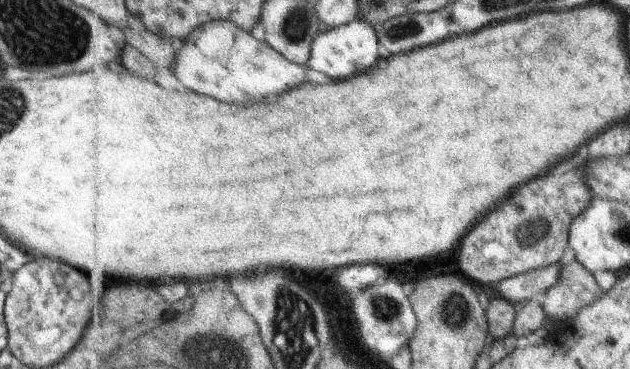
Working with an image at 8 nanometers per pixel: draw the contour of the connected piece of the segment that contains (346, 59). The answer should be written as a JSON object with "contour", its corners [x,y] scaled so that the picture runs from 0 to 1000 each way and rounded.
{"contour":[[[567,49],[560,60],[513,81],[502,95],[490,182],[511,195],[527,217],[540,220],[592,184],[608,149],[610,136],[603,119],[600,87],[586,57]]]}

